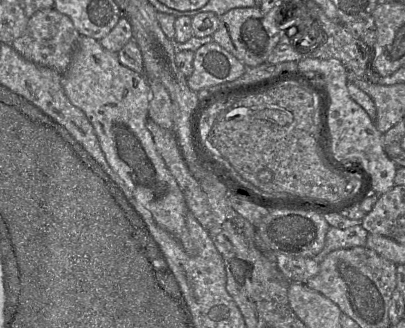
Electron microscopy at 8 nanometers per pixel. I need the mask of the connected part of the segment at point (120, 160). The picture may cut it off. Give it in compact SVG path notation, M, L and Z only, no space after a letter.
M81 36L68 69L62 73L62 86L71 103L86 114L94 127L107 162L131 191L135 200L151 212L160 228L180 242L188 255L197 255L196 246L186 226L188 208L183 192L158 153L153 136L146 127L151 88L145 74L138 74L122 65L118 54L105 49L98 40Z

